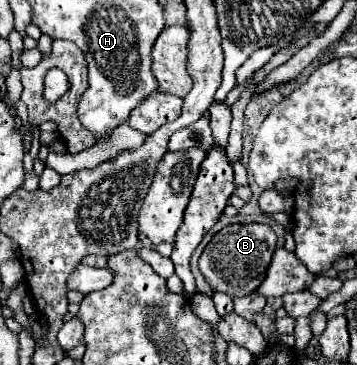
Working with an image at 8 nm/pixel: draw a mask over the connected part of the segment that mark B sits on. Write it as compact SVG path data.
M227 225L207 243L205 251L199 257L199 269L215 291L227 293L229 297L243 297L253 293L261 285L265 271L271 263L275 245L277 235L269 225Z

